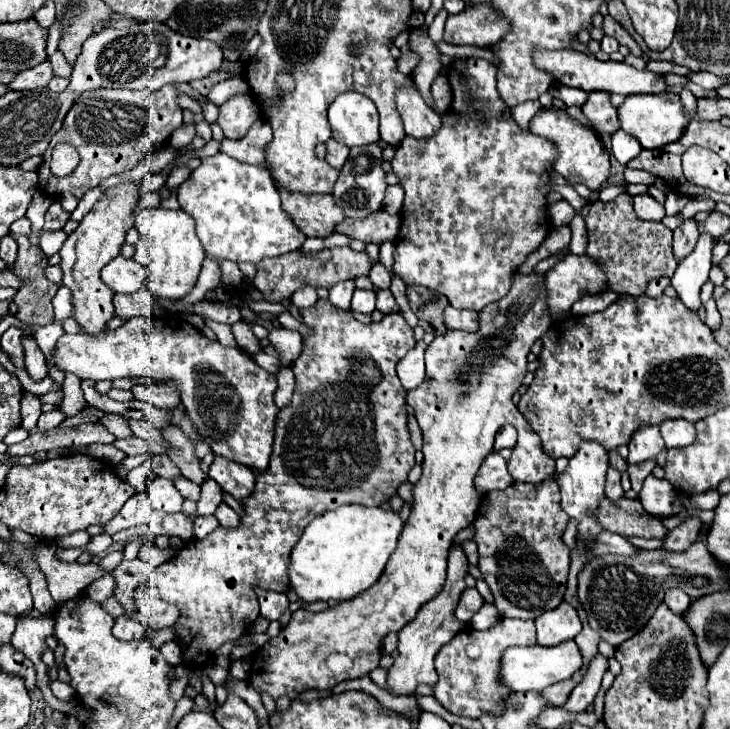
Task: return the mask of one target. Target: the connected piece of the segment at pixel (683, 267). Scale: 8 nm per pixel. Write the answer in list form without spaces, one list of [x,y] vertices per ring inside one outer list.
[[[702,232],[694,252],[690,252],[680,264],[676,274],[672,276],[672,286],[678,292],[678,298],[690,308],[700,308],[700,288],[708,280],[708,272],[712,268],[712,248],[714,236]]]

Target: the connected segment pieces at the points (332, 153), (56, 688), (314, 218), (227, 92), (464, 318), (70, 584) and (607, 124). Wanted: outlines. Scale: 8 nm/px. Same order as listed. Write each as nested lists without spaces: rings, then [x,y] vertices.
[[[330,138],[330,140],[326,142],[326,146],[328,146],[328,154],[326,154],[328,164],[330,164],[332,168],[340,170],[340,168],[344,166],[346,158],[348,158],[348,148],[346,148],[344,144],[338,144],[334,138]]]
[[[60,680],[50,682],[50,690],[52,690],[52,694],[54,694],[58,700],[64,700],[64,702],[70,702],[70,700],[74,700],[74,698],[76,698],[74,690],[70,688],[70,684],[60,682]]]
[[[280,190],[282,196],[282,208],[284,212],[288,212],[288,216],[294,220],[294,224],[306,234],[306,236],[314,236],[314,238],[326,238],[336,234],[336,226],[340,222],[344,222],[344,212],[340,210],[340,206],[336,204],[332,194],[312,194],[312,196],[304,196],[304,194],[284,194],[284,190]]]
[[[228,78],[228,80],[222,80],[222,82],[214,84],[206,98],[210,98],[210,102],[220,106],[224,100],[228,100],[232,94],[236,94],[236,90],[248,92],[248,88],[250,86],[248,86],[248,82],[244,78]]]
[[[446,306],[446,310],[444,310],[444,324],[448,326],[448,330],[472,332],[472,330],[478,330],[478,314]]]
[[[40,540],[38,542],[38,566],[46,574],[48,590],[56,604],[62,604],[74,596],[78,596],[90,582],[110,574],[102,570],[98,564],[80,564],[80,562],[62,562],[56,558],[56,542],[54,540]]]
[[[592,92],[590,98],[586,100],[586,104],[582,106],[582,112],[588,118],[590,128],[594,132],[598,132],[600,136],[602,134],[612,136],[620,128],[618,122],[616,122],[616,108],[610,104],[606,94]]]

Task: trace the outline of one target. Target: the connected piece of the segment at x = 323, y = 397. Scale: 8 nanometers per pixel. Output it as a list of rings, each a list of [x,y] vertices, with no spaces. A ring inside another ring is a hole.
[[[318,300],[316,306],[312,308],[302,308],[300,316],[304,320],[304,324],[308,328],[312,328],[310,336],[304,336],[304,348],[302,354],[292,362],[292,372],[296,376],[296,388],[294,388],[294,396],[290,400],[288,406],[280,408],[278,416],[276,416],[276,436],[274,436],[274,450],[270,456],[270,464],[264,472],[256,472],[256,484],[254,484],[254,492],[242,500],[242,512],[240,512],[240,524],[236,528],[224,528],[218,526],[212,534],[208,534],[206,538],[198,540],[192,538],[186,542],[184,550],[178,552],[176,558],[164,562],[162,566],[156,568],[156,586],[158,586],[158,594],[160,598],[166,598],[166,602],[172,602],[180,608],[180,618],[176,628],[176,642],[182,648],[182,660],[184,666],[188,668],[198,668],[198,660],[204,660],[206,654],[216,652],[224,642],[228,640],[236,640],[240,638],[248,626],[260,616],[260,608],[258,608],[258,596],[256,592],[252,592],[252,586],[264,588],[264,590],[272,590],[272,592],[286,592],[288,590],[288,566],[290,566],[290,552],[294,548],[294,544],[300,540],[302,530],[320,514],[334,510],[336,506],[342,504],[366,504],[366,506],[380,506],[382,502],[386,502],[392,494],[396,494],[396,488],[406,482],[410,468],[414,466],[414,446],[410,442],[410,434],[406,428],[406,390],[402,388],[398,376],[396,376],[396,364],[416,346],[416,338],[414,338],[414,330],[404,322],[402,314],[386,314],[380,322],[372,322],[372,324],[362,324],[354,318],[352,310],[340,310],[336,308],[330,300]]]

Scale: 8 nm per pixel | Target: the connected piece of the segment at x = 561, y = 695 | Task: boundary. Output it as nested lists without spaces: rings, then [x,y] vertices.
[[[578,670],[576,674],[572,674],[570,678],[556,682],[552,686],[548,686],[548,690],[544,690],[544,698],[548,698],[548,702],[552,702],[552,706],[562,706],[566,702],[566,698],[570,696],[570,690],[582,682],[584,670]]]

